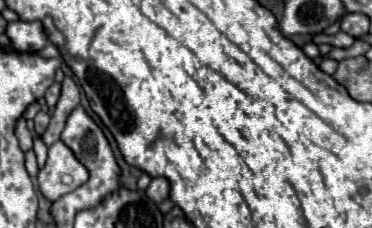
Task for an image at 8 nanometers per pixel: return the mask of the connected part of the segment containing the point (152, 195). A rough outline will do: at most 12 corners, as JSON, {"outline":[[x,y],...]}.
{"outline":[[152,178],[146,188],[150,200],[156,204],[170,194],[168,180]]}

